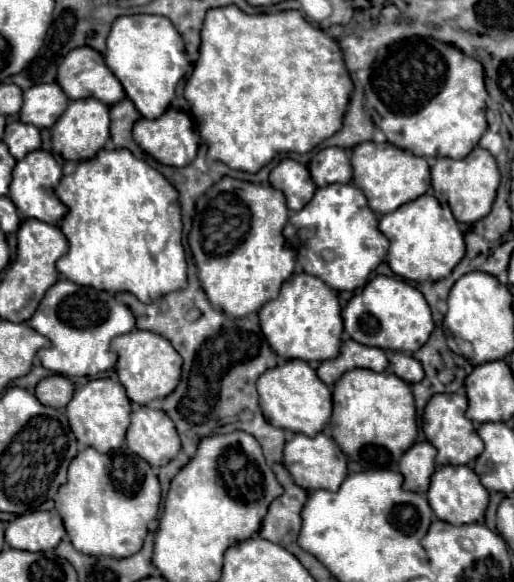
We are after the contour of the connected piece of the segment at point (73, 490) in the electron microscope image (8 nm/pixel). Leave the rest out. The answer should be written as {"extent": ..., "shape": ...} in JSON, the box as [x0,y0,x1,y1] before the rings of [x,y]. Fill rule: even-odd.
{"extent":[55,447,161,559],"shape":[[[93,447],[79,451],[69,465],[67,483],[55,495],[55,511],[61,515],[73,547],[85,555],[109,555],[117,559],[135,555],[143,547],[143,541],[147,537],[147,525],[157,517],[159,503],[161,489],[155,469],[145,459],[135,455],[129,447],[121,447],[105,455],[101,455]]]}

